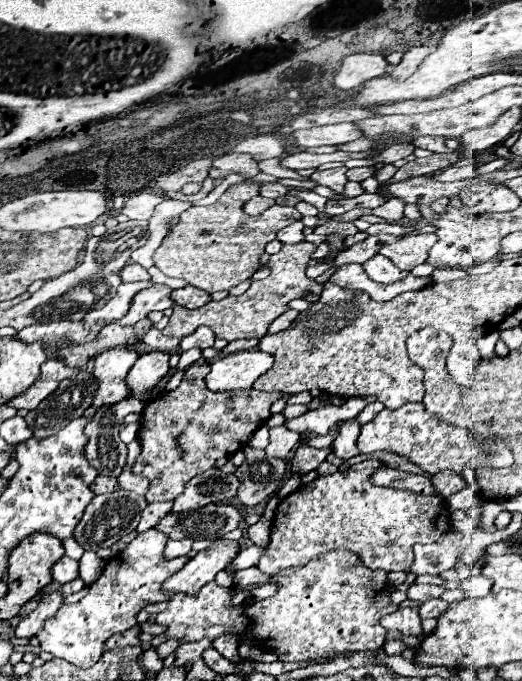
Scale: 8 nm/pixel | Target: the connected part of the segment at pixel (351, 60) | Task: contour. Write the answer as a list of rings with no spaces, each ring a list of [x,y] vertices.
[[[350,54],[344,58],[334,84],[342,90],[354,90],[366,80],[384,76],[388,72],[388,62],[382,54]]]

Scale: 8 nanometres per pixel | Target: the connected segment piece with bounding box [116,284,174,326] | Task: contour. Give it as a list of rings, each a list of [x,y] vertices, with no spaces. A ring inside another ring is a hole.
[[[154,284],[152,288],[146,288],[142,292],[136,294],[134,302],[130,304],[130,310],[126,316],[122,316],[120,320],[116,320],[116,324],[124,324],[124,326],[132,326],[138,320],[146,318],[150,312],[154,310],[166,310],[172,308],[174,302],[170,300],[170,288],[162,286],[162,284]]]

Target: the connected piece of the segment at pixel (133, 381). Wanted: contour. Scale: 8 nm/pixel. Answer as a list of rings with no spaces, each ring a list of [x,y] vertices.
[[[148,352],[148,354],[142,354],[134,368],[130,370],[130,376],[128,376],[128,384],[132,388],[132,394],[142,400],[144,392],[148,388],[152,388],[158,380],[162,380],[170,366],[168,366],[168,360],[170,360],[170,352]]]

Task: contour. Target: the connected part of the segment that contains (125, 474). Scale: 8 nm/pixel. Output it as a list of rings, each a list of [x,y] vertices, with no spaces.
[[[126,466],[124,470],[122,470],[122,488],[124,490],[134,490],[134,492],[138,492],[138,494],[146,494],[146,490],[148,490],[148,480],[146,478],[142,478],[142,476],[136,476],[136,474],[132,474],[132,466]]]

